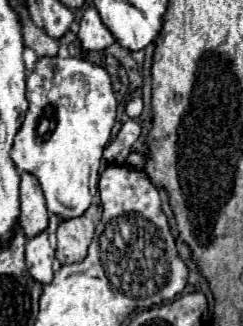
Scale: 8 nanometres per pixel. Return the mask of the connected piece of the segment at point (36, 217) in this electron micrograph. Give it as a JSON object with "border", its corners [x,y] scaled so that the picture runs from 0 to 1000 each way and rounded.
{"border":[[[82,528],[82,552],[82,693],[99,699],[107,730],[132,730],[198,693],[189,613],[156,552],[132,534]]]}

